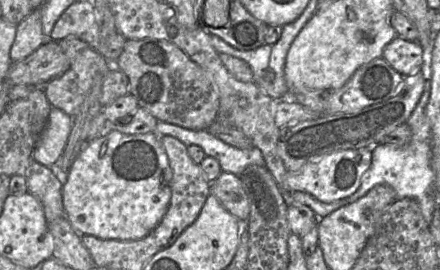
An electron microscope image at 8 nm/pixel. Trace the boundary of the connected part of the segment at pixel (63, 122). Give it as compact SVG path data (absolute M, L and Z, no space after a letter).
M51 107L47 124L33 150L33 160L46 167L57 165L72 129L72 117Z

